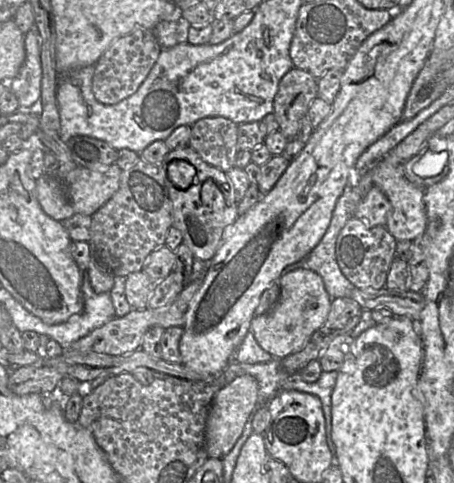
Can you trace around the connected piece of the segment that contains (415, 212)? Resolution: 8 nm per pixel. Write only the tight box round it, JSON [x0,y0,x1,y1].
[370,159,427,242]

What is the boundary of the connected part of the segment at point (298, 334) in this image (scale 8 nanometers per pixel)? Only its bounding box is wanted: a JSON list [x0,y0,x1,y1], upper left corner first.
[250,267,331,359]

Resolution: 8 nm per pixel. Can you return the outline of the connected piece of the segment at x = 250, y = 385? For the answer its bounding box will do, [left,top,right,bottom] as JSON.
[206,375,259,459]

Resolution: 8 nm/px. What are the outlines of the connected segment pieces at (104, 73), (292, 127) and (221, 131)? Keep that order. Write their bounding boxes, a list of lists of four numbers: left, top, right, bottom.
[[92,28,162,105],[274,67,318,139],[189,116,238,172]]

